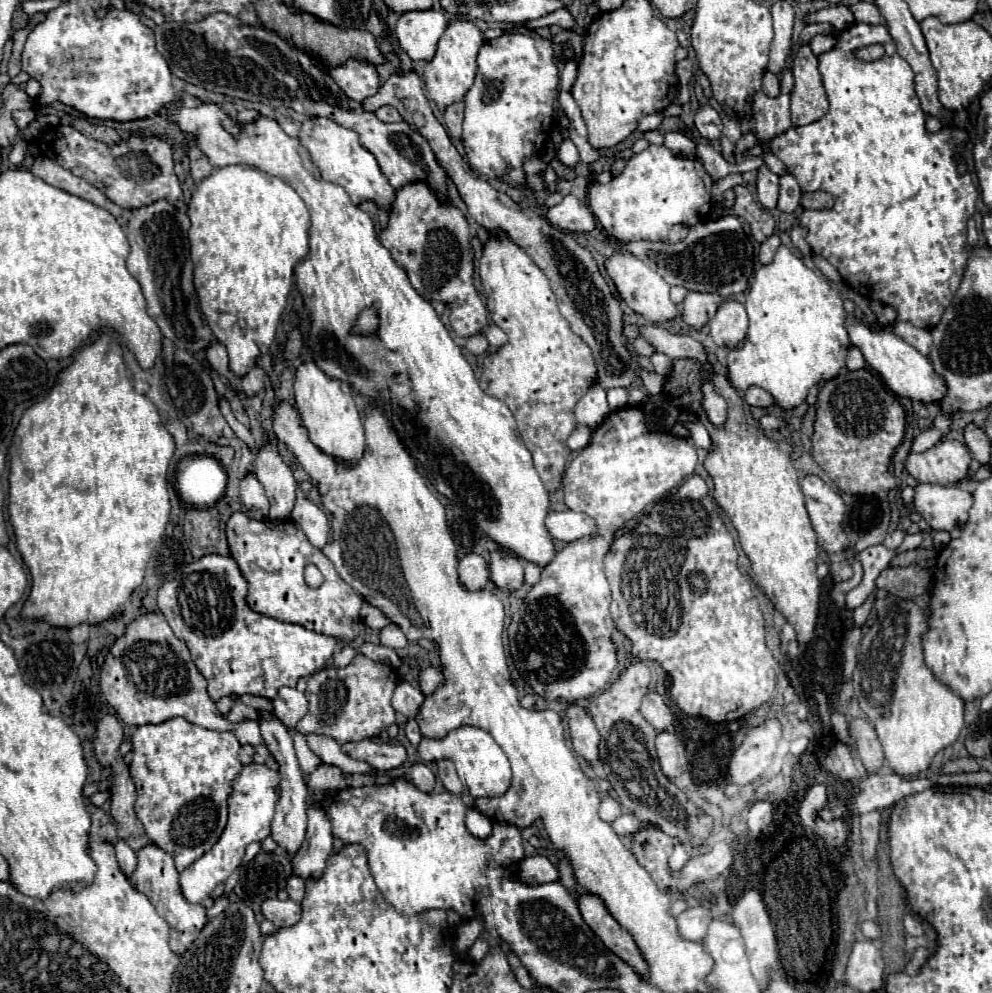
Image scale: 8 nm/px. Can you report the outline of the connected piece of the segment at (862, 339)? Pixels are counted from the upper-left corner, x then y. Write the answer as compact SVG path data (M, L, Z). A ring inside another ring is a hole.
M854 317L846 319L846 329L850 335L850 343L856 345L866 363L880 375L880 379L900 397L908 397L922 403L940 403L946 397L946 383L944 379L934 371L934 365L930 359L926 359L922 353L918 353L914 347L910 347L906 341L898 339L890 329L876 331L868 327L862 321L856 321Z

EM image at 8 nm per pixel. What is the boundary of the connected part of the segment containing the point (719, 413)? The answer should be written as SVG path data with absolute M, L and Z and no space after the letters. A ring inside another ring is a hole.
M704 383L702 391L704 391L702 405L704 405L710 421L714 425L722 425L726 421L726 401L716 393L716 389L714 389L712 383Z

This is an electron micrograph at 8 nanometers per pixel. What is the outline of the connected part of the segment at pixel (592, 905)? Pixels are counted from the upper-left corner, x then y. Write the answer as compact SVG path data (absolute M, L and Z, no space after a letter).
M582 893L578 897L578 909L588 927L598 935L598 939L602 939L602 943L606 943L606 947L610 947L610 951L614 951L620 959L626 959L626 963L630 963L636 971L642 971L642 975L648 977L648 965L642 959L634 939L626 929L618 925L618 921L610 915L598 895Z

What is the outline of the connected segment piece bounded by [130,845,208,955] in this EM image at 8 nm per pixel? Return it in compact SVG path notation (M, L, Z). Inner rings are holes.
M146 845L142 851L138 851L138 865L136 865L136 871L130 875L130 881L134 883L134 887L138 887L138 891L142 891L154 903L156 911L168 921L168 925L170 925L170 949L174 953L182 955L192 945L192 941L198 937L202 927L208 923L208 917L206 917L206 907L188 903L184 899L184 895L180 891L178 871L174 867L174 859L166 851L162 851L160 847Z

